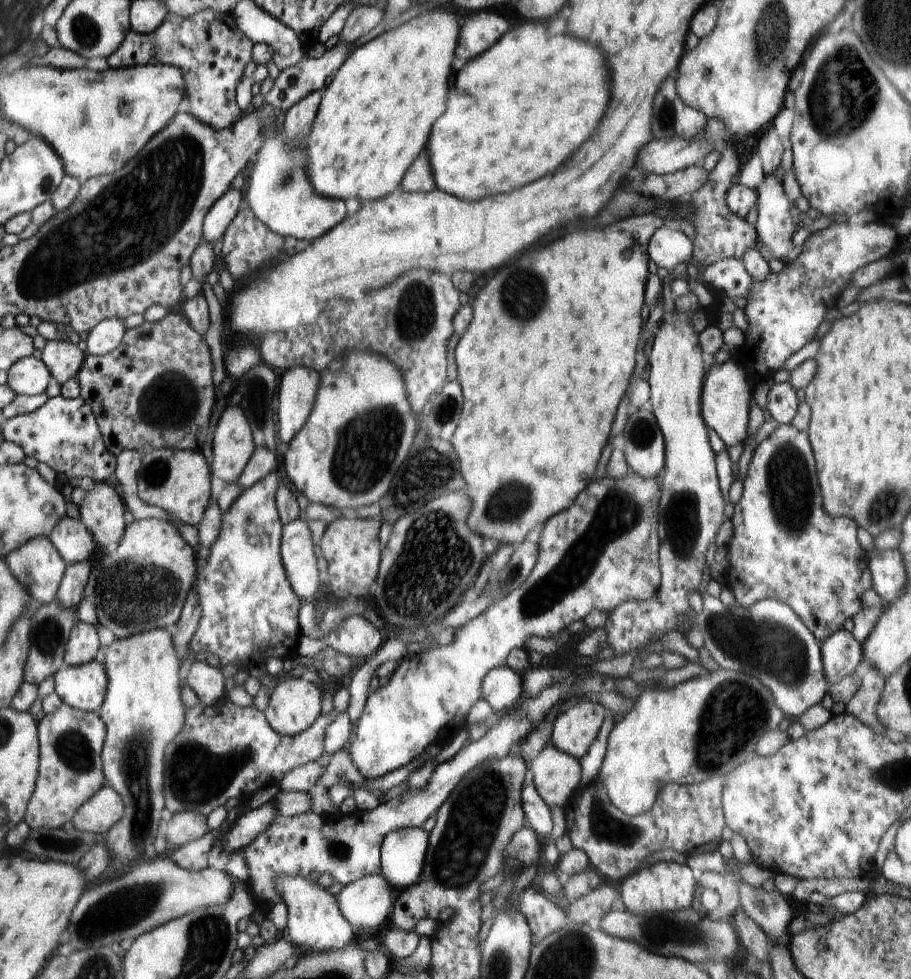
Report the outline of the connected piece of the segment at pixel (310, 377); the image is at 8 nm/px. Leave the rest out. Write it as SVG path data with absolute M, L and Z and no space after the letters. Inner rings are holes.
M292 367L279 373L278 384L277 436L280 442L290 443L310 419L320 388L320 374L306 367Z

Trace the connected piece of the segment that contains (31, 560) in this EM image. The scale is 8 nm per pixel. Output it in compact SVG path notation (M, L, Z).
M49 538L29 540L8 554L6 560L12 564L12 572L24 580L24 588L32 592L38 605L50 604L57 598L67 564Z

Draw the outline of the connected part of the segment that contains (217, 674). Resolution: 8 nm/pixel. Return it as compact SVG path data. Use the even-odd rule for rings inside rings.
M194 661L188 670L187 685L196 692L203 705L213 705L225 700L225 678L220 669L211 667L207 661Z

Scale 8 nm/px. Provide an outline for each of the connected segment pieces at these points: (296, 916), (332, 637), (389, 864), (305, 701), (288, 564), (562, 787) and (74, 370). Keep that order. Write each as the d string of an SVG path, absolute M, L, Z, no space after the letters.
M284 875L278 880L278 890L282 900L280 903L287 909L288 925L282 933L293 944L298 944L308 952L336 951L339 948L351 946L351 921L343 915L339 900L335 894L317 883L312 876Z
M354 615L326 636L325 642L326 646L360 663L380 648L382 636L366 618Z
M422 828L389 832L383 844L383 871L380 873L398 892L414 886L423 872L430 846L430 833Z
M302 677L278 683L264 710L271 727L281 735L302 734L320 716L320 690Z
M300 518L283 525L282 559L288 580L300 600L310 602L321 584L317 555L308 525Z
M549 744L529 763L534 774L533 785L542 800L551 809L554 806L564 808L568 799L580 788L579 760Z
M66 337L46 341L41 350L41 360L51 372L52 378L62 386L69 378L76 377L82 368L85 355L77 344Z

